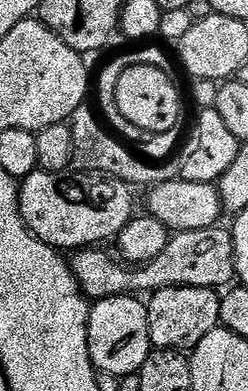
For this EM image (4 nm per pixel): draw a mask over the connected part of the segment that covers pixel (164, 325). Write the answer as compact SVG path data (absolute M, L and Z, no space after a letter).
M167 287L151 292L147 300L150 341L153 348L162 351L190 353L215 327L221 326L219 290L211 287Z

